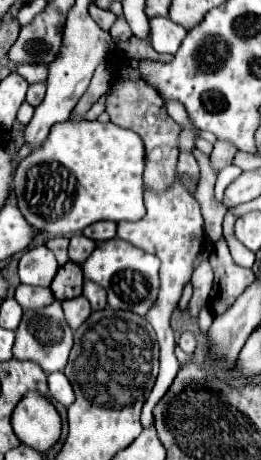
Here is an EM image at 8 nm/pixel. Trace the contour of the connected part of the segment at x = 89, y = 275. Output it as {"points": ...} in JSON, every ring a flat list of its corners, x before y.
{"points":[[111,238,109,242,99,242,93,254,83,262,83,274,87,280,101,284,107,292,107,302,113,310,129,310,145,316,159,294,159,258,121,240]]}

